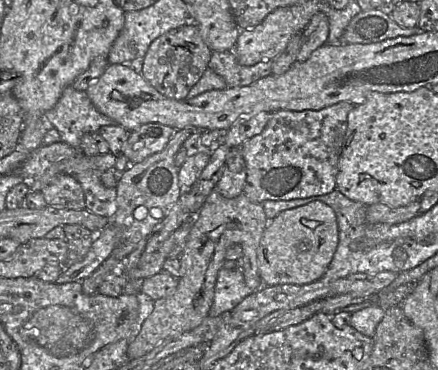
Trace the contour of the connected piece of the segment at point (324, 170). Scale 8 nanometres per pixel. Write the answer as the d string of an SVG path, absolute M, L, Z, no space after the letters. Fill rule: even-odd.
M342 101L319 110L279 110L274 112L264 130L241 145L246 163L246 182L243 194L252 202L291 200L324 195L336 188L338 160L347 129L348 113L354 105Z

